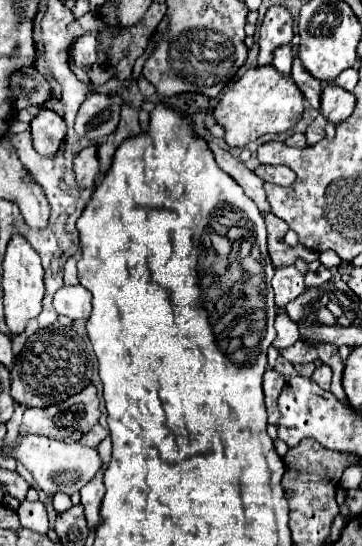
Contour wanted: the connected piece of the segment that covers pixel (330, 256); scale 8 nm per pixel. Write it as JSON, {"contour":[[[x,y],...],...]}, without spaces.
{"contour":[[[327,250],[327,252],[321,252],[321,254],[319,254],[319,262],[321,262],[325,268],[333,268],[333,266],[339,266],[339,264],[341,264],[341,258],[339,258],[337,252]]]}

